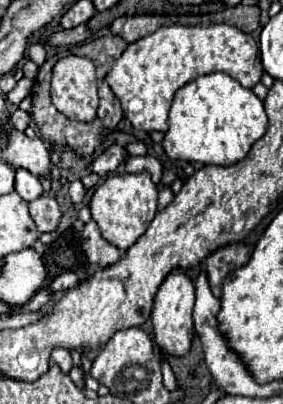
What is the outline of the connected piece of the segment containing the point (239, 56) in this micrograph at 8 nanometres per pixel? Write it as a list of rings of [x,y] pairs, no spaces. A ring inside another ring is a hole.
[[[170,25],[160,27],[156,33],[132,43],[126,47],[122,57],[114,63],[106,81],[114,95],[120,99],[126,119],[130,119],[134,129],[142,131],[166,131],[168,129],[168,111],[172,105],[174,93],[186,83],[194,81],[200,75],[208,73],[228,73],[242,87],[252,89],[262,73],[262,61],[258,55],[256,41],[232,25],[208,25],[208,27],[184,27]],[[132,97],[142,99],[144,107],[140,113],[128,111],[128,101]]]

